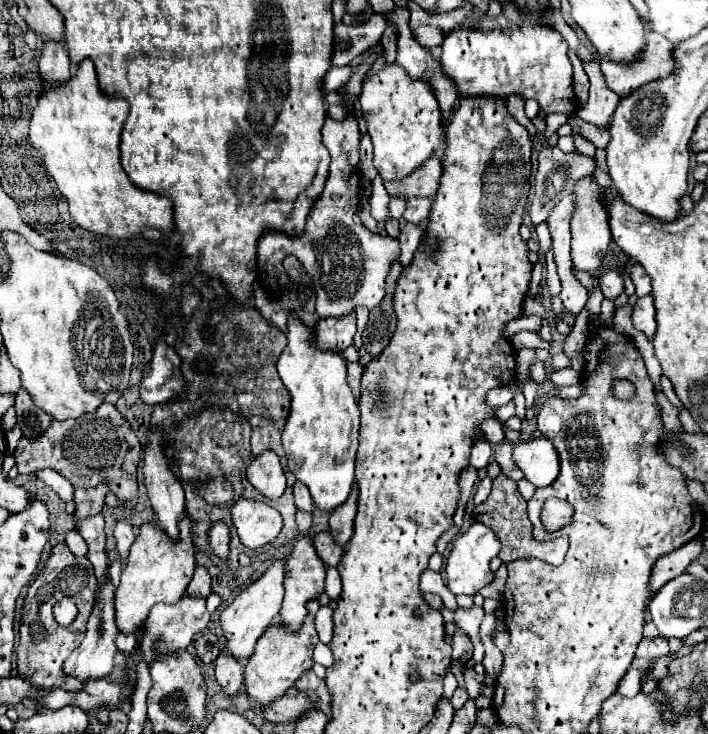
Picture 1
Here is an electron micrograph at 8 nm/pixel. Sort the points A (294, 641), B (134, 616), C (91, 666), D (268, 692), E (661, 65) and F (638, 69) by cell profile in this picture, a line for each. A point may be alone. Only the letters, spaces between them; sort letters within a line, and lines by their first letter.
A D
B
C
E F

